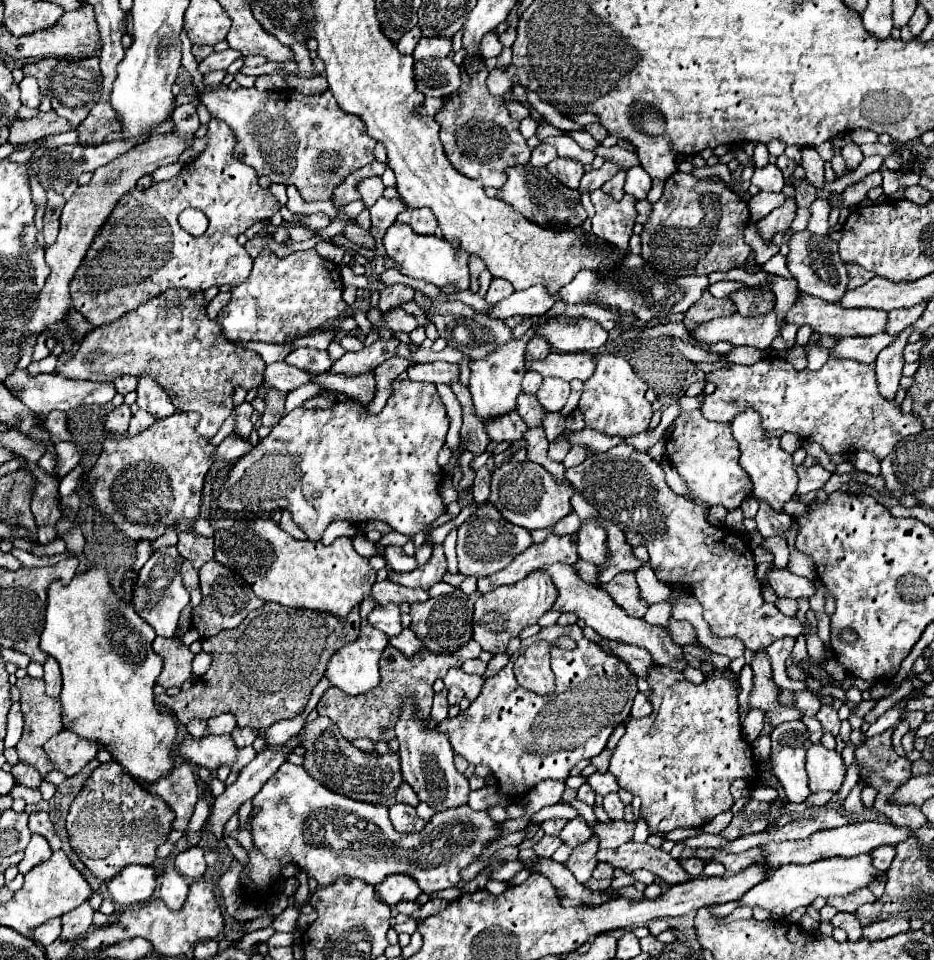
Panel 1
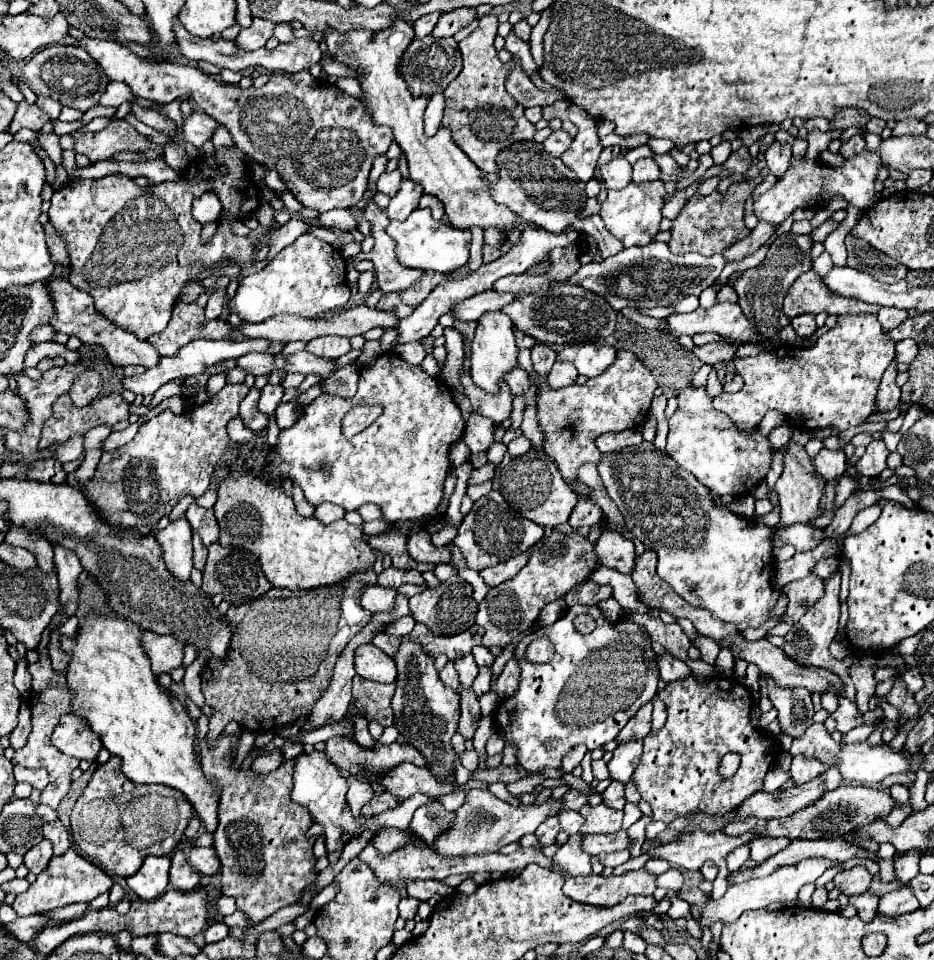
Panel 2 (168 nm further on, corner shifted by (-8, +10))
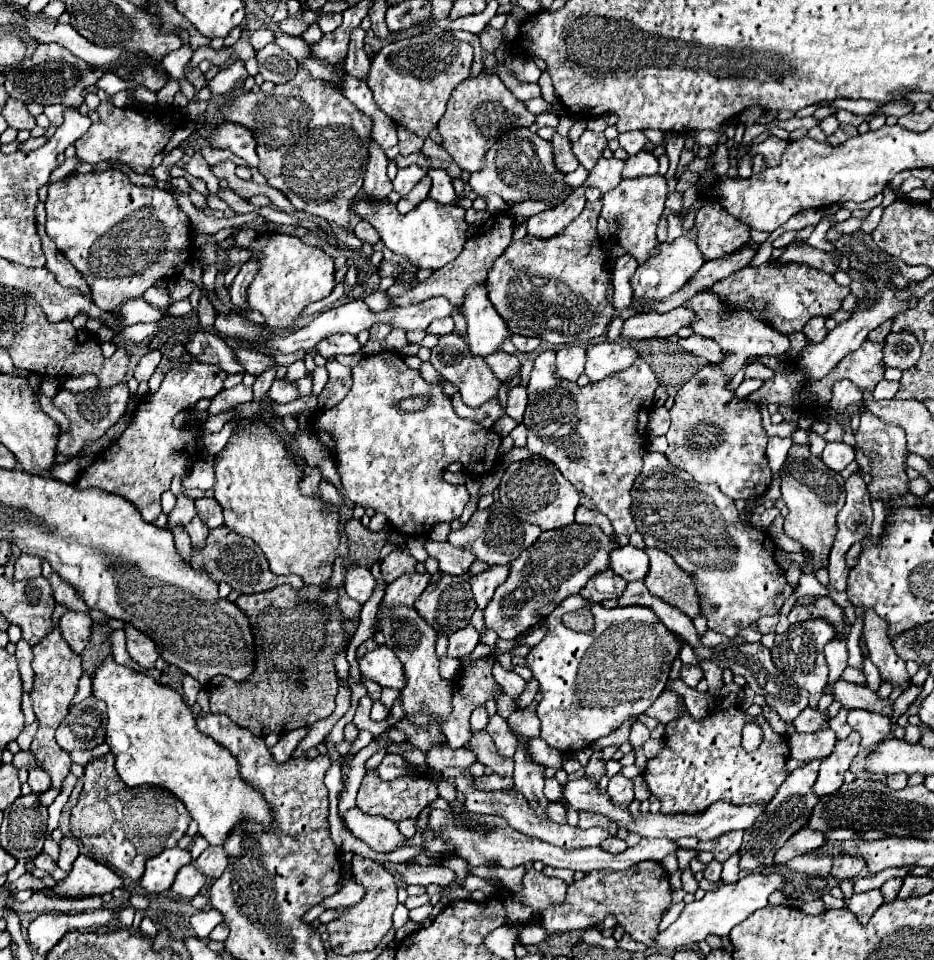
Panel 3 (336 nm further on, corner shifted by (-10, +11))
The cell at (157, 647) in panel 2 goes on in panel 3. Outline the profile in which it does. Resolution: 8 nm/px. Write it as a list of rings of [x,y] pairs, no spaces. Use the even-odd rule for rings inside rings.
[[[130,622],[124,624],[124,632],[126,632],[126,648],[132,660],[136,660],[142,668],[152,668],[154,662],[160,658],[154,642],[138,628],[134,628]]]

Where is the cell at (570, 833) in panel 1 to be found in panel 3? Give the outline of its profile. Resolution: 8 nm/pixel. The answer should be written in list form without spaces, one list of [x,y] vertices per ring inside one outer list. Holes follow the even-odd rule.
[[[550,802],[548,808],[546,808],[546,814],[548,814],[550,820],[554,820],[558,824],[566,822],[566,808],[560,802]]]

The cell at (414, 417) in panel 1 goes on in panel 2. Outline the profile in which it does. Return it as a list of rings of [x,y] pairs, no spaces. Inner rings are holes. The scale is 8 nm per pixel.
[[[384,353],[376,365],[370,365],[360,373],[358,391],[354,397],[344,399],[338,395],[320,395],[310,405],[304,405],[296,423],[288,429],[280,429],[276,447],[266,457],[264,471],[274,479],[290,479],[300,485],[306,501],[318,507],[324,501],[336,503],[346,511],[356,511],[366,503],[376,503],[382,509],[384,519],[396,523],[400,519],[420,519],[434,515],[440,499],[444,479],[451,468],[448,449],[462,437],[464,423],[460,407],[454,403],[450,389],[438,379],[430,377],[422,367],[414,367],[398,355]],[[356,405],[382,405],[382,415],[364,431],[354,437],[344,437],[342,419]]]

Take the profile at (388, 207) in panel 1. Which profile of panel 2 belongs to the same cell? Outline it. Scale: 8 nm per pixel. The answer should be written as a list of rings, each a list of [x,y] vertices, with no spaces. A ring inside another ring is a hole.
[[[404,179],[402,185],[400,185],[400,191],[390,199],[390,205],[386,207],[384,213],[386,213],[390,219],[404,221],[404,219],[418,207],[420,197],[422,197],[420,185],[412,185],[412,181]]]

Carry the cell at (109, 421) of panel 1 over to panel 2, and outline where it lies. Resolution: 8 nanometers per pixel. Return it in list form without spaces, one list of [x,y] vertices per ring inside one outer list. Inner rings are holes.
[[[116,393],[106,395],[106,397],[102,397],[102,399],[96,399],[96,401],[92,401],[92,403],[86,405],[86,407],[76,407],[76,405],[72,405],[70,395],[64,395],[64,397],[60,397],[60,399],[56,401],[54,413],[52,413],[50,419],[44,423],[40,447],[44,449],[44,447],[48,447],[48,445],[52,445],[52,443],[66,441],[68,437],[72,437],[72,435],[76,435],[76,433],[84,435],[84,433],[88,433],[92,427],[98,427],[98,425],[114,427],[114,425],[118,425],[118,423],[124,423],[124,421],[128,421],[128,417],[130,417],[128,407],[130,407],[130,403],[128,403],[122,395],[116,395]]]

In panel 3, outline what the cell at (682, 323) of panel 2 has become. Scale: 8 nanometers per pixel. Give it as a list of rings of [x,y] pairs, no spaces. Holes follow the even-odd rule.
[[[676,308],[666,314],[636,314],[624,320],[622,338],[626,340],[646,340],[646,338],[668,338],[676,334],[682,326],[690,326],[690,310]]]

